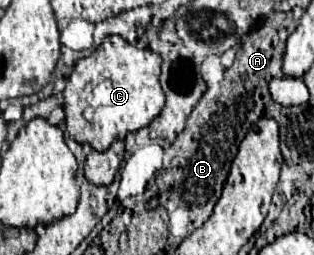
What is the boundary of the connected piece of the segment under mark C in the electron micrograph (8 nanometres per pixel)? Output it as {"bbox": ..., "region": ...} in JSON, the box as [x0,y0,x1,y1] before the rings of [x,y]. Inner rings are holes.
{"bbox":[63,36,165,150],"region":[[[107,36],[87,58],[77,60],[63,90],[67,132],[79,144],[91,144],[95,150],[107,150],[127,132],[147,126],[165,106],[165,94],[159,86],[161,56],[149,47],[139,48],[121,36]]]}

